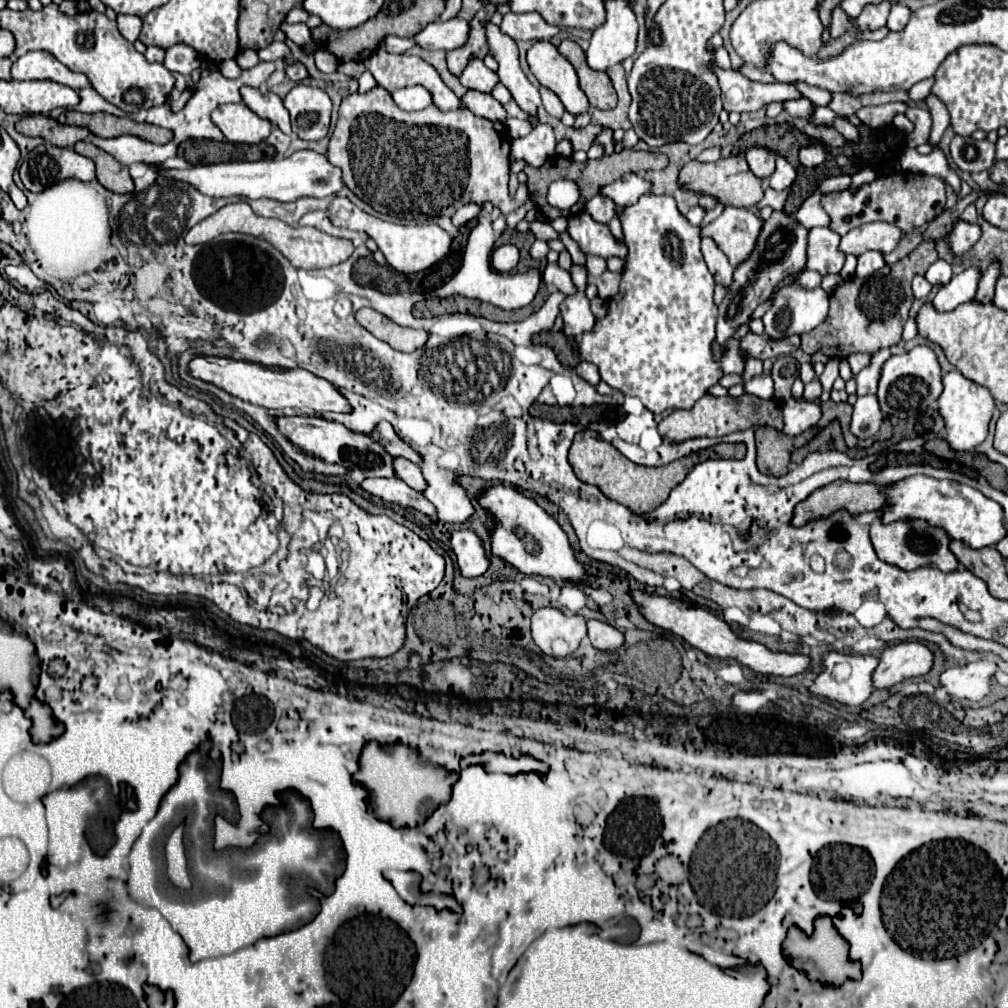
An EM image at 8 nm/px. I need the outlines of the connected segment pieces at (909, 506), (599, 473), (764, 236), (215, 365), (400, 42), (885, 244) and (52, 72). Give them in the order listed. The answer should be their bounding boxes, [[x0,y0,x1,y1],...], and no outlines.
[[880,476,1006,548],[568,430,678,514],[716,212,808,344],[188,356,350,412],[384,36,414,54],[840,222,902,256],[12,52,90,90]]

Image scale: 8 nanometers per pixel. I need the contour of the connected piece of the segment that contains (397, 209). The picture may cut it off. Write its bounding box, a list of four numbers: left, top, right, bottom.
[328,86,529,222]

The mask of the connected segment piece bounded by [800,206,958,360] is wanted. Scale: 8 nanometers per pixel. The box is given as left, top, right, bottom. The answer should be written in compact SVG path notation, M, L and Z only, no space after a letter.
M956 206L950 210L944 210L940 216L936 216L928 230L924 232L924 242L906 258L892 266L884 266L878 272L874 272L868 278L848 278L844 280L832 294L830 294L830 310L828 318L816 326L814 330L802 334L802 350L806 354L816 354L822 352L830 358L848 358L850 354L856 352L868 352L874 354L876 350L890 348L900 342L902 338L902 328L904 320L908 318L908 310L912 306L912 288L910 282L916 274L926 274L928 266L938 260L938 254L932 246L932 240L944 238L952 224L958 220L958 210Z

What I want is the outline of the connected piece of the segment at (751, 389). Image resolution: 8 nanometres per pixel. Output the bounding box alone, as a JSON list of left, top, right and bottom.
[744,374,774,400]

